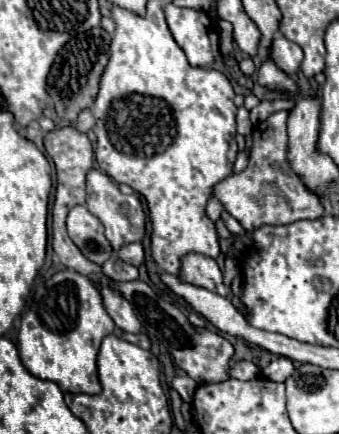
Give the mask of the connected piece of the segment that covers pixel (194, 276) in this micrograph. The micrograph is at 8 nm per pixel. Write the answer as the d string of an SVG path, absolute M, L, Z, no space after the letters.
M196 253L184 257L180 279L188 281L192 285L204 287L208 291L214 291L214 293L218 293L222 297L232 295L232 289L228 289L228 285L222 279L222 271L218 269L216 261L210 259L210 257L200 257Z

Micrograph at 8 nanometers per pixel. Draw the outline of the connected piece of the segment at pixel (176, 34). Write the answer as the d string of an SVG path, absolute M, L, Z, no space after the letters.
M168 3L164 7L164 13L166 13L166 23L172 31L172 37L184 49L188 61L200 67L210 65L218 55L218 49L216 49L218 33L210 21L208 21L208 27L204 25L202 11L184 9L184 7L176 7L174 3Z

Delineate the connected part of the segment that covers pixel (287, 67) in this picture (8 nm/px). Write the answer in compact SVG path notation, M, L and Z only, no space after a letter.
M278 35L272 39L272 45L270 45L270 53L268 57L286 73L286 75L292 75L300 69L300 63L302 63L302 49L288 41L284 35Z

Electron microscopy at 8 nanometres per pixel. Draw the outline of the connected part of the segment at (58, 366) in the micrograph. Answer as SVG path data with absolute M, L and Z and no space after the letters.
M64 269L46 281L46 295L22 317L18 331L20 359L32 375L56 381L62 391L96 395L100 393L96 355L102 337L114 329L116 325L106 313L100 289L74 269Z

